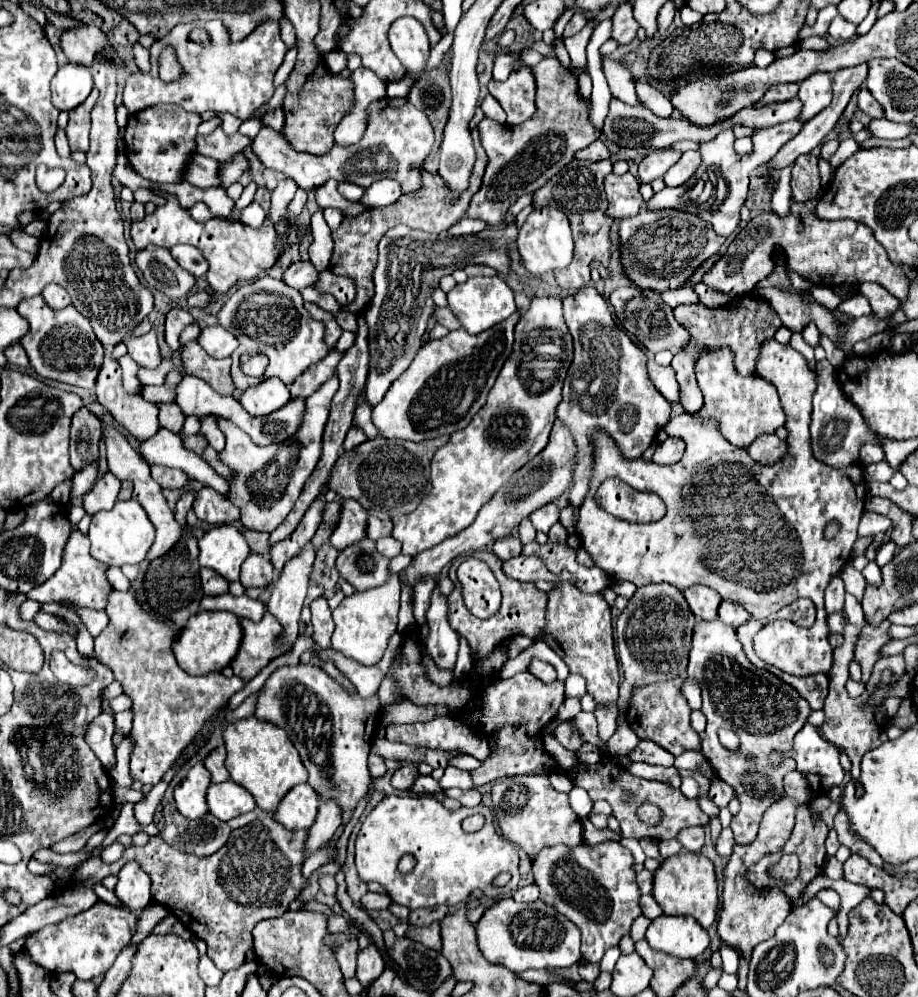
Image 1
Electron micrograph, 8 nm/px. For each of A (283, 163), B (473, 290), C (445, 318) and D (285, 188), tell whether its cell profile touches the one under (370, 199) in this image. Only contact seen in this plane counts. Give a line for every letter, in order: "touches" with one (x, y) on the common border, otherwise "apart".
A: touches (385, 178)
B: apart
C: apart
D: apart

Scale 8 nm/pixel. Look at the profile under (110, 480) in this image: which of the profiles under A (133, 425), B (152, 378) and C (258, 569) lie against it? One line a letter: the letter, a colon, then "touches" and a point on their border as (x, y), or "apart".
A: apart
B: apart
C: apart

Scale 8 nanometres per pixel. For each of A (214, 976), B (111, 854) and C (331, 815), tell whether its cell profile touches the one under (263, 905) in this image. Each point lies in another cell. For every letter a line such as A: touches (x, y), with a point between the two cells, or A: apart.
A: touches (214, 963)
B: touches (112, 862)
C: touches (303, 845)

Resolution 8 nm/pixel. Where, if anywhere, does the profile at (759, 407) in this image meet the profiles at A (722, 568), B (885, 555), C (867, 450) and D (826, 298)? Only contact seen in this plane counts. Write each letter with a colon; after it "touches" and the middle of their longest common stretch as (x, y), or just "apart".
A: touches (718, 431)
B: apart
C: apart
D: apart

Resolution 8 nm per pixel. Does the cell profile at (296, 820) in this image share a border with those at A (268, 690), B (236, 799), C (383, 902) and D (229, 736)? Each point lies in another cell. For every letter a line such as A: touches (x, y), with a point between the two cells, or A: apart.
A: touches (314, 791)
B: apart
C: apart
D: touches (285, 794)

